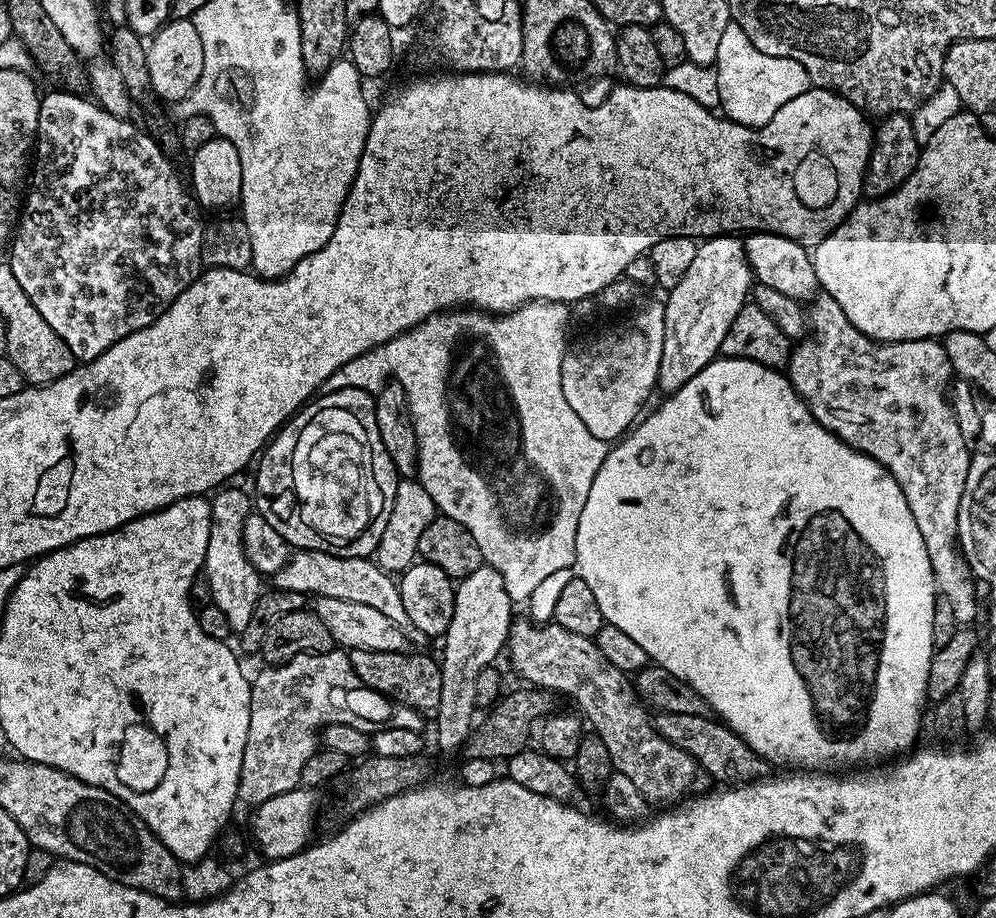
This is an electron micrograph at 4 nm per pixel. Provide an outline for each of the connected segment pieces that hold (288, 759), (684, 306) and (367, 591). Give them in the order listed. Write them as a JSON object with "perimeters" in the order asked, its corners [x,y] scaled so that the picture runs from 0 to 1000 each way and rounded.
{"perimeters":[[[[348,709],[308,710],[291,717],[285,723],[274,723],[262,729],[257,741],[255,736],[252,742],[251,795],[247,800],[247,817],[243,821],[243,839],[239,852],[240,875],[250,878],[265,875],[269,869],[287,865],[299,857],[303,834],[318,818],[321,795],[328,789],[350,789],[370,800],[387,792],[382,784],[373,784],[373,780],[361,780],[361,776],[353,776],[353,771],[349,771],[349,758],[353,758],[353,754],[366,754],[369,749],[361,742],[359,734],[355,734],[355,725],[351,725]]],[[[742,256],[713,257],[700,269],[697,285],[693,285],[693,294],[685,298],[685,307],[681,307],[681,312],[673,315],[670,319],[671,327],[666,328],[669,359],[665,373],[665,394],[661,394],[659,413],[659,423],[662,426],[674,429],[685,425],[685,420],[689,420],[689,416],[693,416],[693,412],[697,412],[701,403],[705,403],[723,388],[725,368],[729,368],[729,359],[737,355],[737,346],[741,346],[747,332],[752,330],[756,313],[755,291],[751,289],[747,276],[747,263]]],[[[302,597],[290,605],[287,617],[277,623],[275,635],[280,644],[301,645],[306,651],[326,649],[343,651],[346,656],[360,656],[363,660],[372,660],[374,664],[388,669],[388,673],[392,673],[392,678],[402,684],[414,684],[413,675],[404,658],[401,635],[373,608],[343,608],[319,599]]]]}

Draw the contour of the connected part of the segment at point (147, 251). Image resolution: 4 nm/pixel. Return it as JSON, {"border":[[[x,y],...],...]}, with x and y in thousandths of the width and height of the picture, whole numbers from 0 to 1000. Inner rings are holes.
{"border":[[[59,99],[40,106],[38,142],[34,154],[34,178],[30,183],[30,204],[22,222],[18,247],[10,263],[12,280],[7,280],[6,285],[14,294],[14,303],[18,303],[18,312],[26,316],[26,325],[30,325],[38,342],[46,346],[50,359],[54,359],[54,364],[58,364],[58,368],[62,368],[66,377],[70,377],[77,393],[87,394],[101,388],[107,379],[114,377],[114,373],[151,355],[172,333],[175,325],[179,325],[179,320],[183,320],[183,316],[191,312],[193,304],[201,300],[203,295],[201,269],[206,241],[201,240],[203,231],[194,210],[187,204],[186,197],[185,200],[181,197],[180,190],[173,184],[174,175],[165,169],[165,164],[152,147],[148,148],[147,145],[140,144],[133,136],[132,130],[120,131],[91,108],[83,109],[75,99]]]}

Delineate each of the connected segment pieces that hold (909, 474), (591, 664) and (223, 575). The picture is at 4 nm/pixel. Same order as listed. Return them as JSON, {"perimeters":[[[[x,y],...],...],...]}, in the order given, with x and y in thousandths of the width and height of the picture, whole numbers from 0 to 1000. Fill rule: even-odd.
{"perimeters":[[[[830,320],[816,322],[810,332],[809,341],[811,343],[812,363],[796,378],[795,388],[791,392],[789,402],[789,408],[795,418],[795,423],[807,435],[813,451],[826,466],[834,468],[842,479],[849,481],[857,490],[878,499],[902,525],[906,538],[910,538],[910,551],[914,551],[914,560],[918,560],[918,569],[922,569],[922,578],[926,581],[926,590],[930,590],[930,603],[934,603],[934,617],[938,621],[943,648],[949,649],[958,660],[958,673],[961,681],[975,681],[972,679],[980,671],[980,643],[976,638],[976,636],[978,637],[978,630],[974,620],[967,605],[962,600],[960,574],[962,573],[962,551],[966,547],[966,534],[970,534],[970,516],[974,512],[976,497],[974,496],[974,485],[966,477],[966,468],[962,468],[960,452],[954,439],[954,419],[957,417],[958,406],[947,374],[940,368],[907,370],[901,375],[886,375],[878,371],[869,364],[862,362],[853,351],[853,346],[849,346],[849,342],[845,342],[845,333],[841,333],[841,329],[837,329],[837,325]]],[[[520,673],[515,676],[510,688],[508,712],[512,715],[515,730],[532,744],[529,746],[556,756],[566,754],[580,767],[579,772],[585,783],[609,814],[615,838],[629,843],[629,847],[633,847],[633,852],[637,852],[637,856],[641,856],[641,861],[656,877],[671,878],[676,874],[686,873],[696,865],[707,865],[712,862],[713,846],[710,839],[695,822],[677,813],[660,796],[656,783],[653,780],[651,782],[653,778],[650,770],[641,764],[638,748],[634,745],[630,733],[620,730],[609,720],[595,694],[578,691],[556,678],[538,679],[530,673],[526,675]]],[[[222,531],[212,541],[211,590],[207,595],[203,624],[210,631],[213,657],[227,669],[227,678],[231,678],[234,690],[240,691],[247,686],[251,673],[255,673],[255,660],[259,660],[259,651],[263,647],[263,625],[253,615],[251,608],[247,608],[247,599],[243,595],[243,573],[255,557],[254,541],[250,537],[248,540],[241,532],[233,531]]]]}

